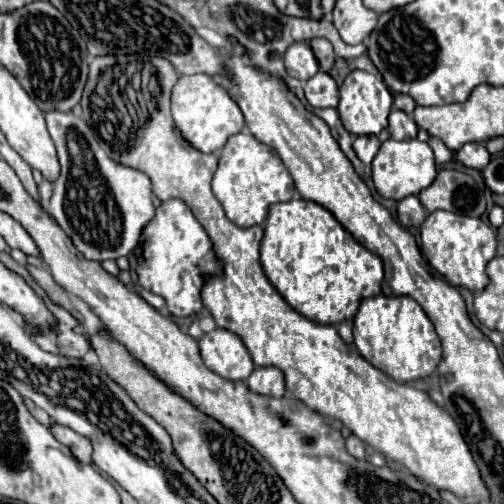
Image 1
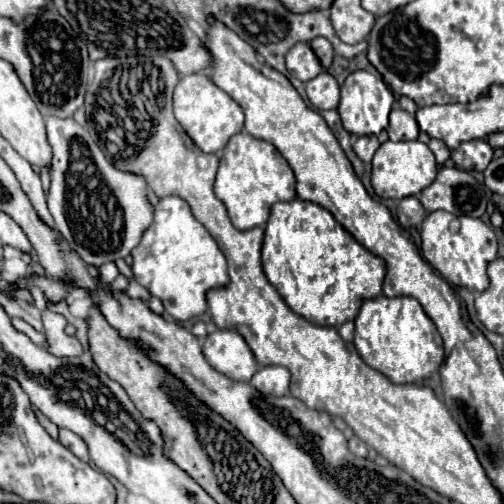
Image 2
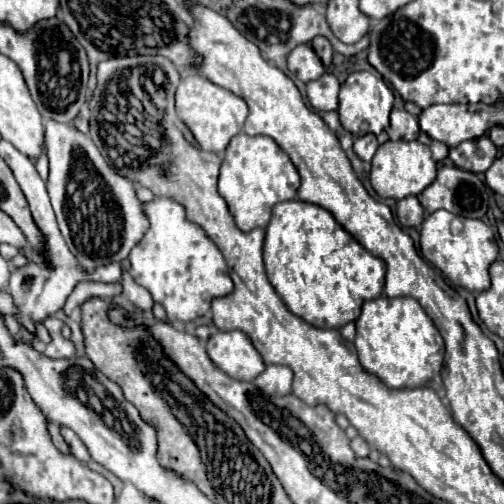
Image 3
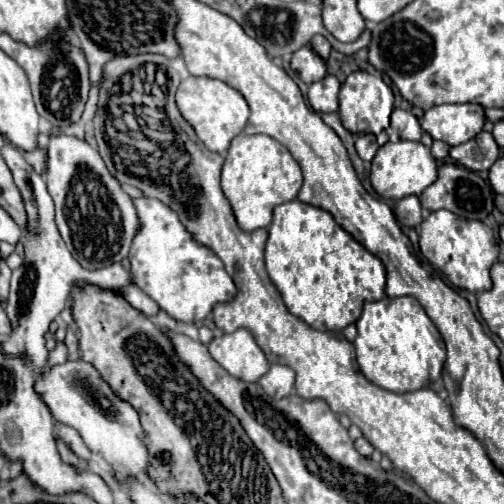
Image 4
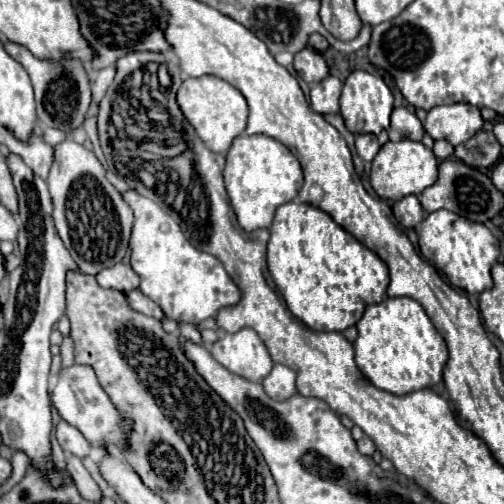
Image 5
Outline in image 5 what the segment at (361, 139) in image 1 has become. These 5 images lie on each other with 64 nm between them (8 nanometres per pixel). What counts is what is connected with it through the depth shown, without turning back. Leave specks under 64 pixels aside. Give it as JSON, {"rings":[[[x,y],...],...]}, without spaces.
{"rings":[[[358,134],[356,136],[356,150],[358,150],[358,156],[362,160],[370,162],[378,154],[380,144],[378,144],[378,140],[376,140],[374,134]]]}

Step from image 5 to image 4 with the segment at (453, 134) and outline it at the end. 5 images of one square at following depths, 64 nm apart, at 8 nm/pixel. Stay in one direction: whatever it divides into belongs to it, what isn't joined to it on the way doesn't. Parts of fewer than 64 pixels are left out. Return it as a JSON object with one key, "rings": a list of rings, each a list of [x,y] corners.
{"rings":[[[442,104],[426,110],[420,124],[434,140],[458,146],[482,132],[484,108],[478,104]]]}

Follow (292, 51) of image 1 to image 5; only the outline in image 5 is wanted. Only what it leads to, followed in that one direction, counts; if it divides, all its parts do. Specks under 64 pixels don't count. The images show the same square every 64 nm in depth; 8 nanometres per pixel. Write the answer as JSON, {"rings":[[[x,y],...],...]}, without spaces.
{"rings":[[[304,48],[294,58],[294,68],[300,74],[300,78],[308,84],[320,82],[328,76],[328,64],[324,56],[312,48]]]}

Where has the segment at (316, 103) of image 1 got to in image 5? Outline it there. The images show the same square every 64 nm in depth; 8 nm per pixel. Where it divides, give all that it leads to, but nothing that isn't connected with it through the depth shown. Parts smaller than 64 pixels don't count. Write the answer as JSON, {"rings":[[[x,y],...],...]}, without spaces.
{"rings":[[[334,76],[324,78],[314,84],[310,90],[310,106],[318,114],[338,114],[338,98],[340,98],[342,82]]]}

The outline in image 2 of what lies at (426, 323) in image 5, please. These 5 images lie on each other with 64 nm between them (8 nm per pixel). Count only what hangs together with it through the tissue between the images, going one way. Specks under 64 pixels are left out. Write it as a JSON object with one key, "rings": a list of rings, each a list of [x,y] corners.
{"rings":[[[378,296],[366,300],[356,316],[354,346],[362,360],[384,374],[394,384],[416,384],[438,372],[444,362],[442,338],[434,328],[434,322],[426,316],[420,302],[410,296],[386,298]]]}

